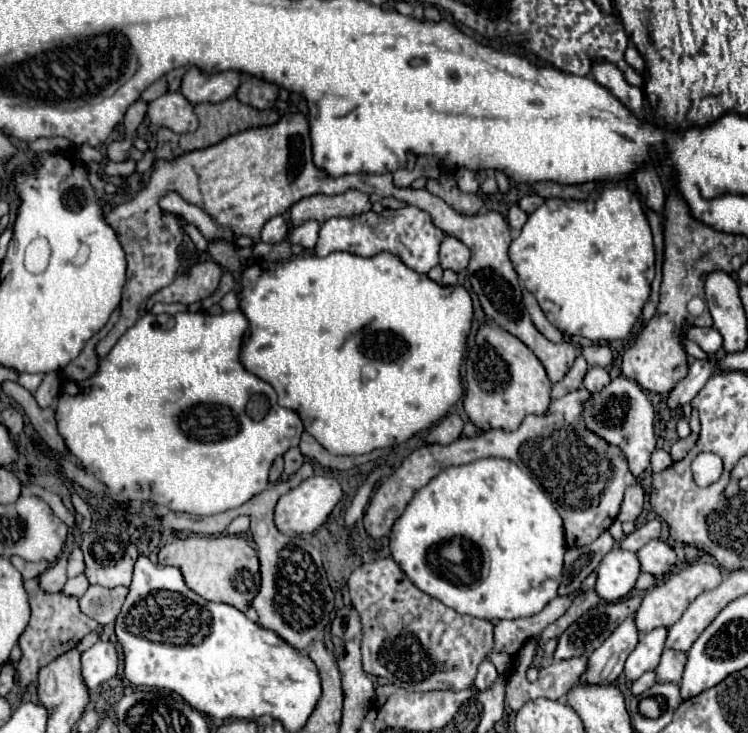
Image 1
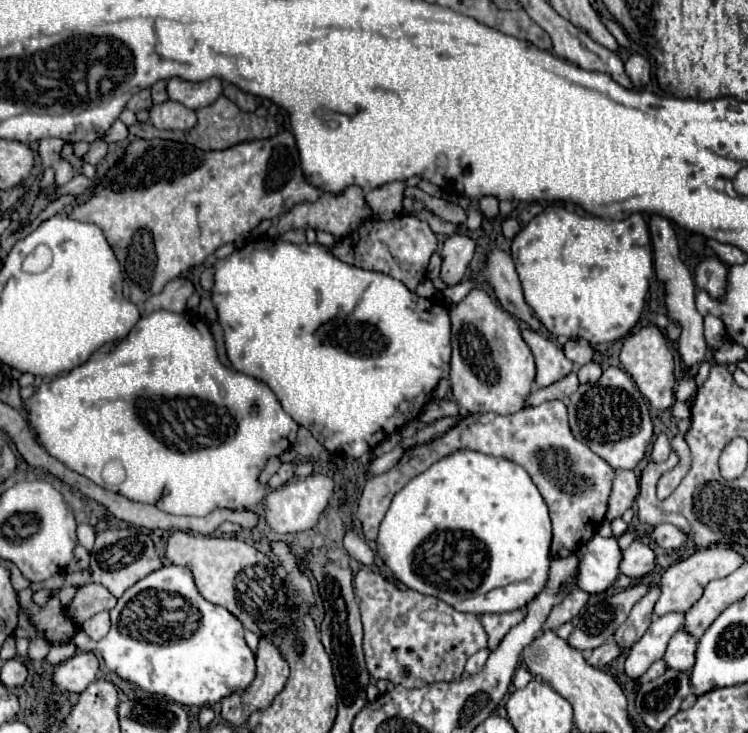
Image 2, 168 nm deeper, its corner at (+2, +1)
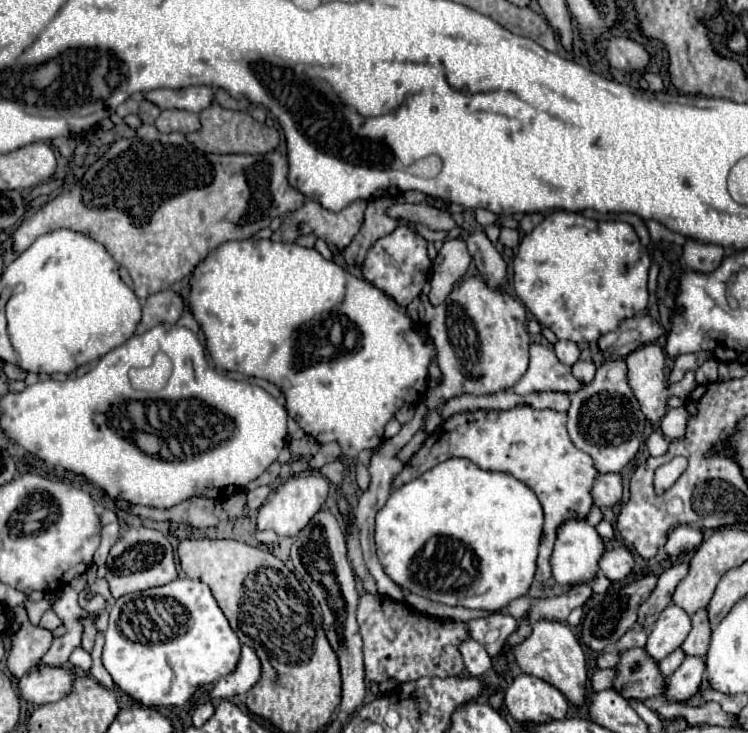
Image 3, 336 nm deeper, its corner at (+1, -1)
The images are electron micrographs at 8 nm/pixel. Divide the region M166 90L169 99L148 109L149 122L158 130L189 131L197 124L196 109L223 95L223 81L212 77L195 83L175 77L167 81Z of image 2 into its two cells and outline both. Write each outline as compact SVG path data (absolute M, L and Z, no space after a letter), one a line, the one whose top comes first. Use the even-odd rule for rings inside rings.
M175 77L167 81L166 90L169 100L196 111L197 108L209 106L223 95L223 81L212 77L195 83Z
M169 99L148 110L149 122L158 130L189 131L197 124L194 110Z

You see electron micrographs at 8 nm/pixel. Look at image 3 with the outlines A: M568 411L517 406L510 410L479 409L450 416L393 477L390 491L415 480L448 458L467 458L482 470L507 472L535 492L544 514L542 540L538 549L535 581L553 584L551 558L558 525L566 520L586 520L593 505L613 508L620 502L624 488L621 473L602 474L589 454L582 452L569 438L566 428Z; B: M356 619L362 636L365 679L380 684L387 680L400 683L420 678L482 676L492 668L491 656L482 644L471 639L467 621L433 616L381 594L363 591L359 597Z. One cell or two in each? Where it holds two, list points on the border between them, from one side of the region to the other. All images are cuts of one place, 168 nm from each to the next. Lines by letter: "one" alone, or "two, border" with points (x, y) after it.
A: two, border (600, 473), (590, 489), (594, 504)
B: two, border (470, 639), (463, 641), (459, 647), (465, 672)

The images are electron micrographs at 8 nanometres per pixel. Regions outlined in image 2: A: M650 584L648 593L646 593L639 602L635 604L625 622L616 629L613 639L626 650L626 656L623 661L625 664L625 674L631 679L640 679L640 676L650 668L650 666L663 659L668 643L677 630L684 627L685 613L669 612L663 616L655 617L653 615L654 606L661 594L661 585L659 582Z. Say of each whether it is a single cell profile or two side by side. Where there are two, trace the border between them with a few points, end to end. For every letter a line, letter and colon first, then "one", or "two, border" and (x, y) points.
A: two, border (654, 616), (643, 634), (626, 650)

